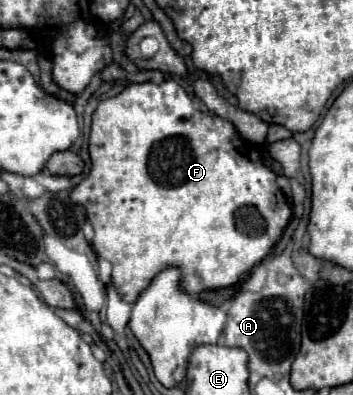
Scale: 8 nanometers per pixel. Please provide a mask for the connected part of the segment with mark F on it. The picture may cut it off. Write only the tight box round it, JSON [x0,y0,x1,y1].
[70,79,292,305]

